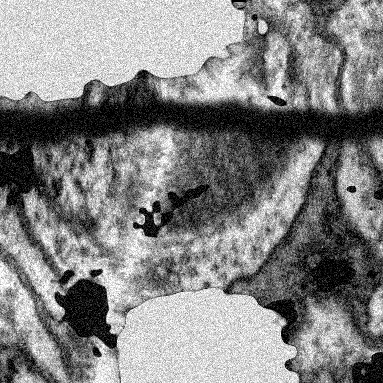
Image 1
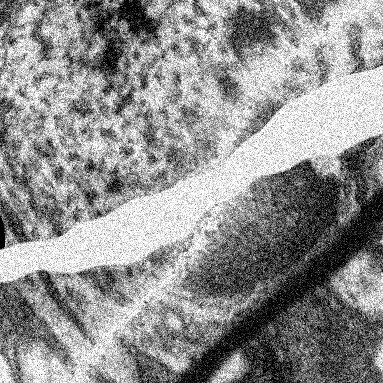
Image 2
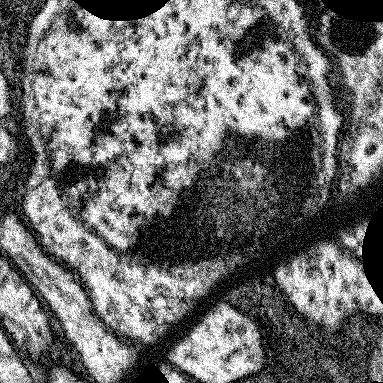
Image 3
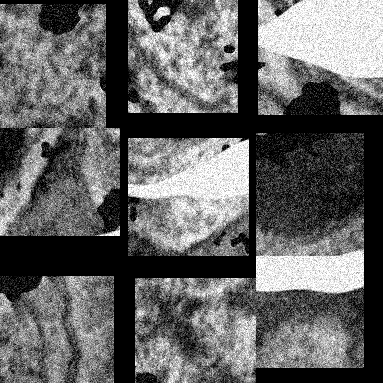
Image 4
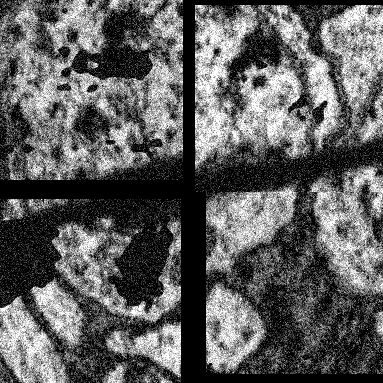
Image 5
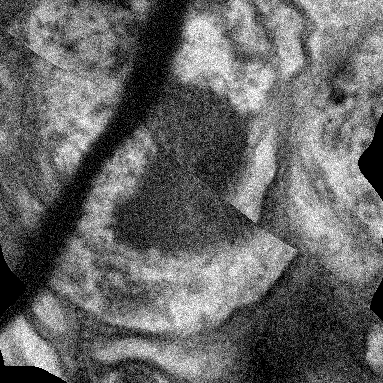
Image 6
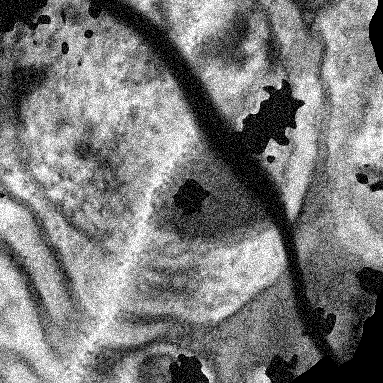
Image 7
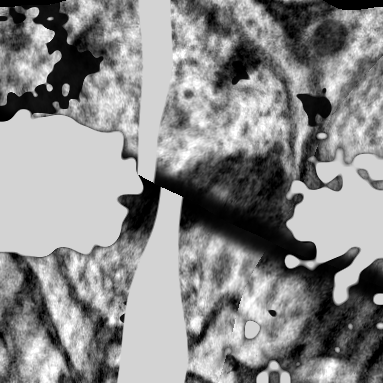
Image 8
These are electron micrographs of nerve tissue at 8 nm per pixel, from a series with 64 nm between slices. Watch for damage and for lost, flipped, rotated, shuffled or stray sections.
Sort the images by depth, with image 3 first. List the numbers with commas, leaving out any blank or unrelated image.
3, 8, 5, 2, 6, 1, 7, 4

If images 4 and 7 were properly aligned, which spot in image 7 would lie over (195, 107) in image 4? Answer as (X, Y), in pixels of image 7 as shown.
(100, 255)

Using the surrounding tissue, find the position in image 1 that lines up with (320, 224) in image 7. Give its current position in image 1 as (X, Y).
(336, 175)

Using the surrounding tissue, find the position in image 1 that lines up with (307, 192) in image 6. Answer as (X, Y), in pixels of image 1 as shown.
(351, 167)

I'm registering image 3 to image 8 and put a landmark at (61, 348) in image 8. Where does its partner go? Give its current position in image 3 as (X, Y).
(91, 380)

